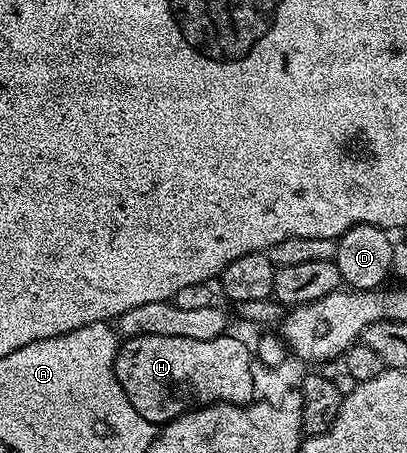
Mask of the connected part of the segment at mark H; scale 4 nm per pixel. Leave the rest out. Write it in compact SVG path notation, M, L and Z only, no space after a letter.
M225 334L218 338L162 338L161 336L133 336L121 343L116 351L116 377L130 398L130 406L150 423L163 426L182 414L209 404L247 404L255 397L254 374L251 362L253 349L247 348L238 337Z

